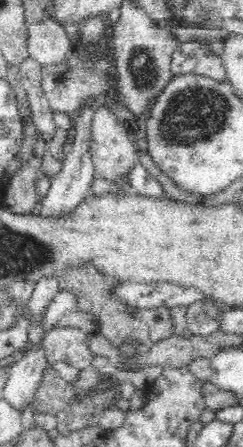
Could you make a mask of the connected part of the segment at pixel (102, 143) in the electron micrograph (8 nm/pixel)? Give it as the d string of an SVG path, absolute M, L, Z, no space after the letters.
M101 102L95 104L91 118L89 149L97 176L118 184L126 183L128 170L137 162L137 150L134 149L134 144L132 144L132 140L128 136L121 117L114 114L112 110L105 108Z

